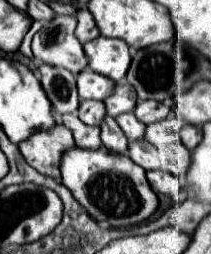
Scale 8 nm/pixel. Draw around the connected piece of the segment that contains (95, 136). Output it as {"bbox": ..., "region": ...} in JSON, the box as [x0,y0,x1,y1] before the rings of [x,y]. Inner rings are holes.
{"bbox":[63,115,101,149],"region":[[[63,115],[63,123],[73,131],[75,145],[81,149],[99,149],[101,139],[99,139],[99,127],[89,127],[79,121],[79,117],[73,115]]]}

